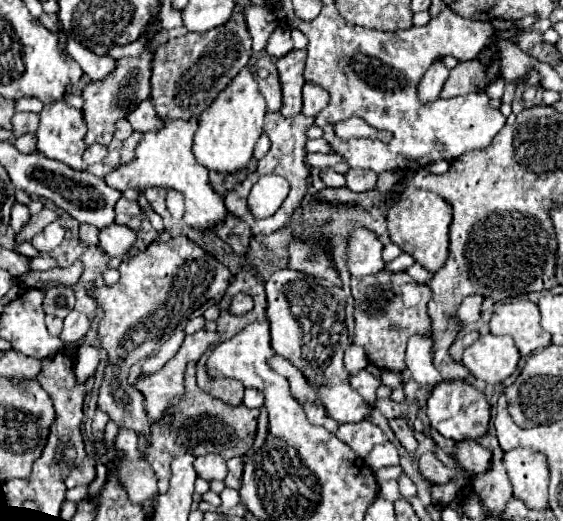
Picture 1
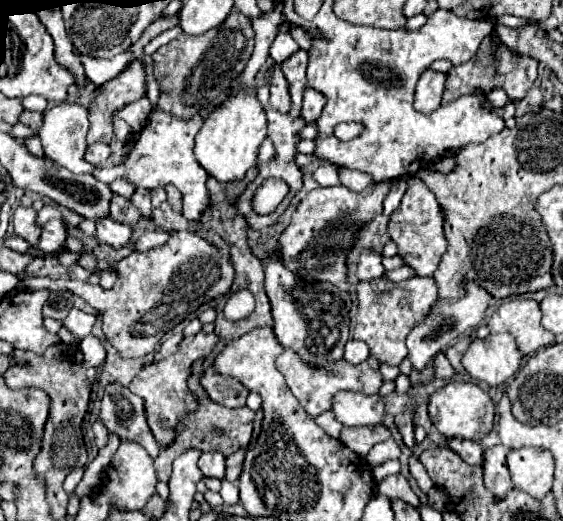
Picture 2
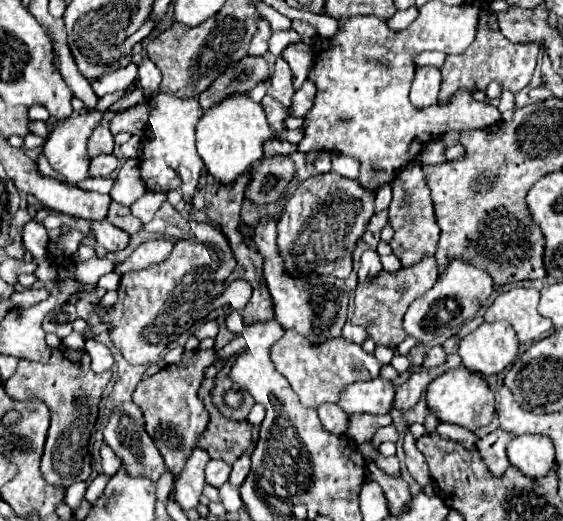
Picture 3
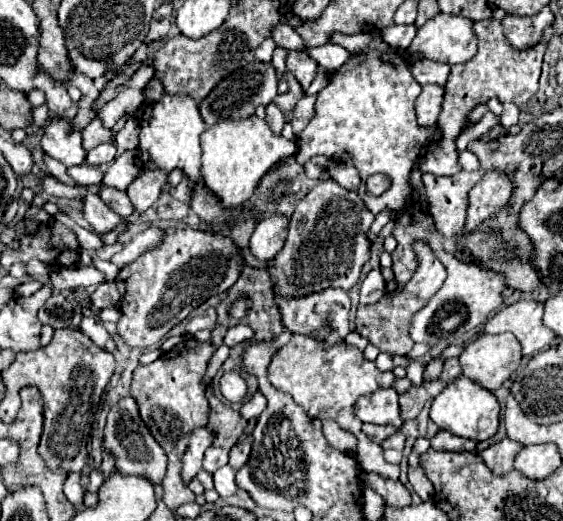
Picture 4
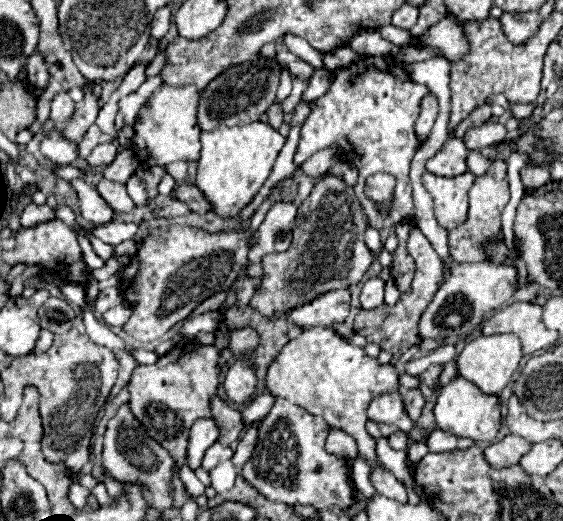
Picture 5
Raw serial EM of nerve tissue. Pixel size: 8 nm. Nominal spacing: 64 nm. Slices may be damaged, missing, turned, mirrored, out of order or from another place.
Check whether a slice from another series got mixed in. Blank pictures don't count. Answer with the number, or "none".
none

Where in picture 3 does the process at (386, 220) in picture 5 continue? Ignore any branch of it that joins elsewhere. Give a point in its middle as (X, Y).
(363, 109)

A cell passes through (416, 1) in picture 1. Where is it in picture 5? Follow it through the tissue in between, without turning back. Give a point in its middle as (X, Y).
(407, 16)

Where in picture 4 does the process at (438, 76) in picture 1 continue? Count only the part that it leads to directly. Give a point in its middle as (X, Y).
(429, 106)

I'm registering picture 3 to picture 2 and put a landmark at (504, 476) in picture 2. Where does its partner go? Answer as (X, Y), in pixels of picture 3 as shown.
(501, 465)

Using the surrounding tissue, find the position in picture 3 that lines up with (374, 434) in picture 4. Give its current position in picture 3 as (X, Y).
(371, 423)

